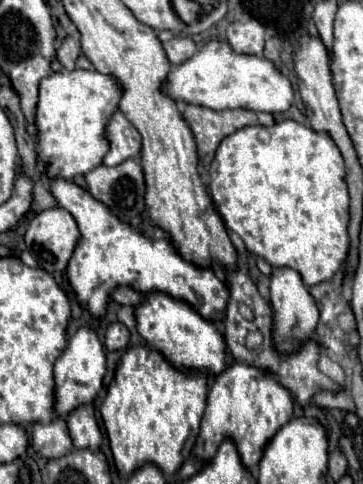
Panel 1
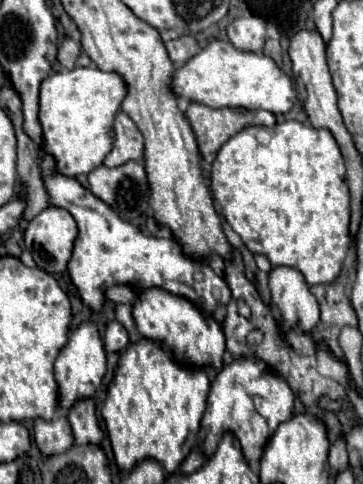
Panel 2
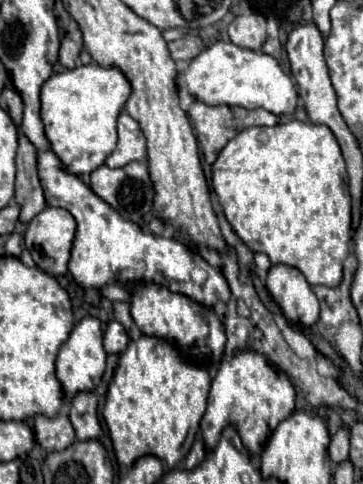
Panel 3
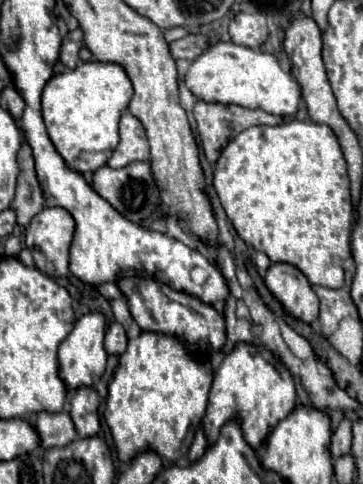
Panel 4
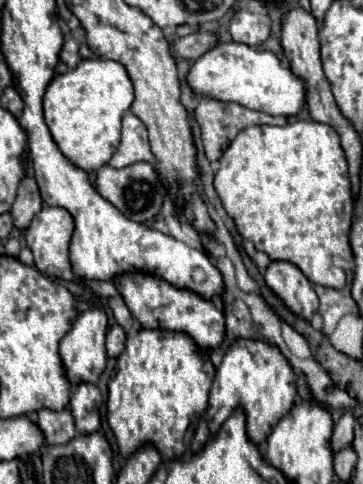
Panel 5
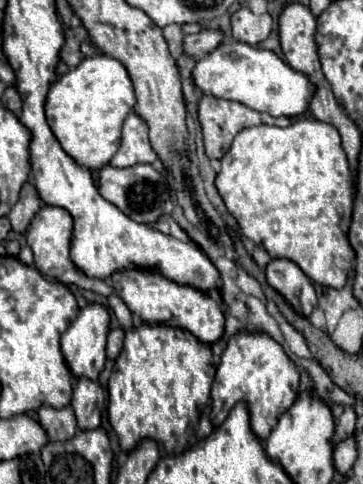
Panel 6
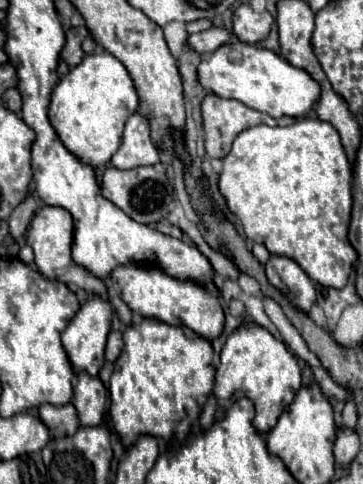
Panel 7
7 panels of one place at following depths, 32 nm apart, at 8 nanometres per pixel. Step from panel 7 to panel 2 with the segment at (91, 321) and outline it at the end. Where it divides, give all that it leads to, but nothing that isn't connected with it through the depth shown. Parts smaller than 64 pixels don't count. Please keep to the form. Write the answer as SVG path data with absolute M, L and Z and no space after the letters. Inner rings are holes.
M82 322L74 334L70 336L70 340L66 342L66 346L60 350L58 358L56 358L56 380L60 386L60 406L62 408L70 408L78 398L84 396L94 396L94 392L100 388L102 376L106 374L106 352L104 352L104 344L98 332L98 326L94 322Z

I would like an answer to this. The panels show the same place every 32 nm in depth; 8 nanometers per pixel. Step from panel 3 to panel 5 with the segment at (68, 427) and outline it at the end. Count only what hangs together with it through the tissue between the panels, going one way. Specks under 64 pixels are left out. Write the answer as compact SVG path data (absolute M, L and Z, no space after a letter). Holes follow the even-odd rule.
M42 408L38 412L38 426L46 436L46 444L66 444L68 440L72 440L72 436L76 436L74 416L68 408L60 412Z

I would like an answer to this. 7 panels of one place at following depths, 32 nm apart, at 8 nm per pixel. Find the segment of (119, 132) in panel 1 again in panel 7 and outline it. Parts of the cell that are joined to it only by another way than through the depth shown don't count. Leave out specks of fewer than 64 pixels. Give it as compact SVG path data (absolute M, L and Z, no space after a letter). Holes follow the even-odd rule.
M134 114L124 128L124 140L118 152L112 156L112 164L120 170L132 170L138 166L154 166L160 162L160 150L150 138L150 124L144 116ZM146 122L146 142L144 142Z

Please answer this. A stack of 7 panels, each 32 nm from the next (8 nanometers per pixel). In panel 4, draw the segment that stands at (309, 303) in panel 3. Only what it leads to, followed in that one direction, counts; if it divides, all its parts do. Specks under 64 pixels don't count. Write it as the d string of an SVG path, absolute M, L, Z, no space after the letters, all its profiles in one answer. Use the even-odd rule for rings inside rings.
M276 262L268 268L264 282L288 314L308 324L318 316L318 296L314 294L308 278L296 266Z

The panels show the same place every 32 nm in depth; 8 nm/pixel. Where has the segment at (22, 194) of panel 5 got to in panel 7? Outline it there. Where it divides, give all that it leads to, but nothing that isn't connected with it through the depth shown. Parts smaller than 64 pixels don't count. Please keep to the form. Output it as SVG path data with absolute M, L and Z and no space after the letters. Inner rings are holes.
M28 194L28 198L12 212L12 216L8 218L8 228L10 228L10 236L14 240L20 240L30 224L30 218L32 214L36 212L36 202L34 202L34 196Z

